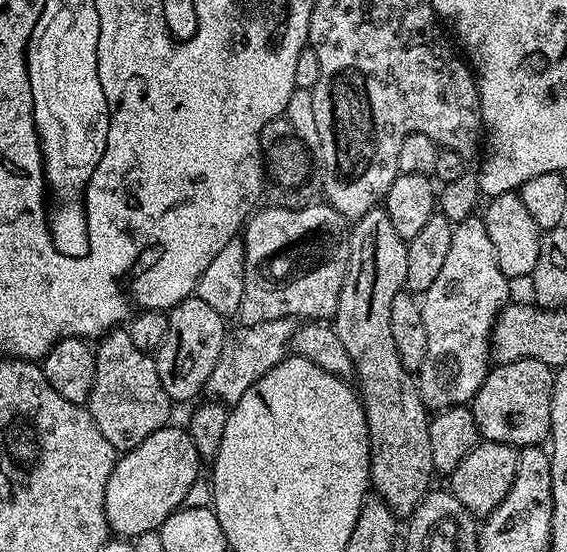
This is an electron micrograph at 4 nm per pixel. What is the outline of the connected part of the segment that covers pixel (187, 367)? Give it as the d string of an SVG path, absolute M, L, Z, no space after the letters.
M195 294L171 309L167 338L163 338L155 353L159 382L163 382L163 390L167 390L170 401L189 400L192 396L202 395L200 392L208 385L211 370L215 370L215 362L219 362L219 354L225 345L225 324L226 317L211 310L211 306L207 306L207 302L203 302Z

